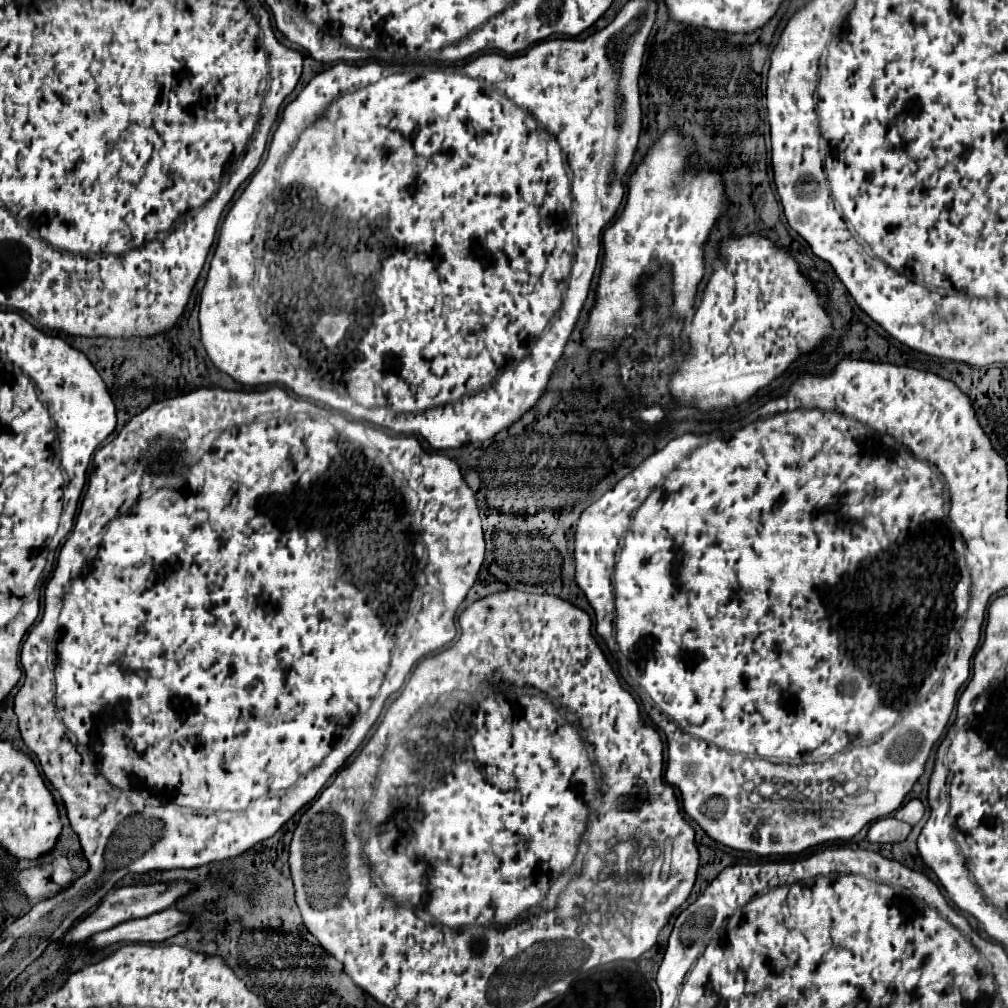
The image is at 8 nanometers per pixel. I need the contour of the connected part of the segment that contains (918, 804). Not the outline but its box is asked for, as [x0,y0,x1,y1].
[894,798,926,826]

